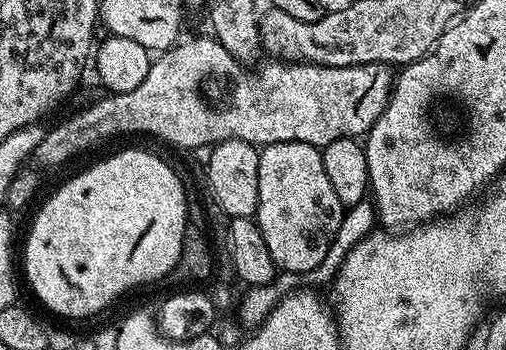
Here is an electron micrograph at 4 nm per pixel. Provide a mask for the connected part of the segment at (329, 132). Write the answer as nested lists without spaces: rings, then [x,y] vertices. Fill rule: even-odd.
[[[211,36],[184,41],[177,41],[176,45],[163,51],[153,61],[150,72],[146,72],[146,80],[142,80],[134,92],[109,93],[104,96],[108,98],[58,123],[53,130],[49,129],[42,144],[38,144],[35,161],[40,161],[44,166],[60,166],[67,158],[76,158],[83,150],[98,145],[103,138],[128,134],[131,130],[136,134],[153,134],[184,150],[192,150],[195,146],[208,148],[231,138],[246,140],[257,148],[279,142],[301,142],[323,148],[339,138],[359,139],[367,135],[378,116],[382,116],[394,85],[393,67],[385,66],[382,62],[365,66],[320,66],[317,62],[280,60],[284,62],[268,62],[258,67],[255,74],[245,69],[237,58],[230,56],[230,52],[226,52],[226,48],[222,48],[222,44]]]

